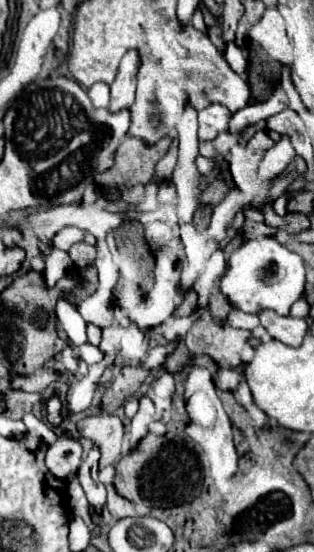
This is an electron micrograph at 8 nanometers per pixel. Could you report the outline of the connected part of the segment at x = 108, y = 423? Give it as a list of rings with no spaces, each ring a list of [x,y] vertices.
[[[96,414],[82,418],[76,424],[80,436],[88,438],[100,450],[100,468],[106,468],[122,454],[124,426],[114,414]]]

